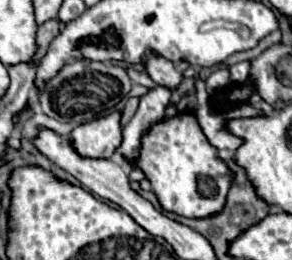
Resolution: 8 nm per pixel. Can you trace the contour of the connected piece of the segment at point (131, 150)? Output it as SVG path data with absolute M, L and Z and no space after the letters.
M155 85L153 89L149 89L141 97L137 113L133 115L133 119L123 129L123 143L117 149L117 155L121 155L123 159L135 159L137 157L141 135L147 131L147 127L151 123L161 121L165 117L163 107L167 107L169 101L171 101L171 89L167 89L163 85Z

